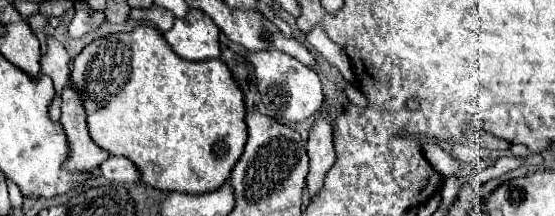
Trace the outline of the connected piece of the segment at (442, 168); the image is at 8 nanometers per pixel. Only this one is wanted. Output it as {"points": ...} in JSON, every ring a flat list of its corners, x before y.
{"points":[[422,144,422,152,426,156,426,160,442,174,442,176,452,176,458,174,458,162,446,154,438,144]]}

